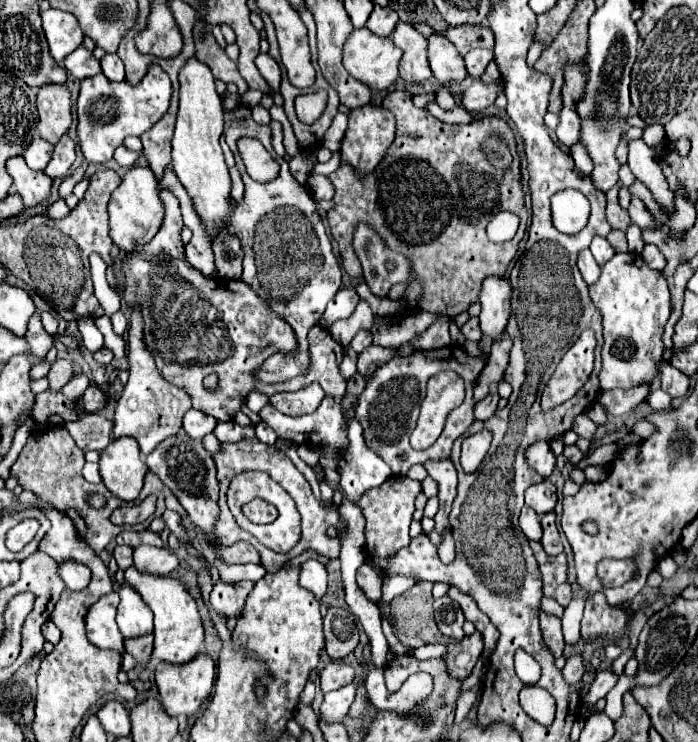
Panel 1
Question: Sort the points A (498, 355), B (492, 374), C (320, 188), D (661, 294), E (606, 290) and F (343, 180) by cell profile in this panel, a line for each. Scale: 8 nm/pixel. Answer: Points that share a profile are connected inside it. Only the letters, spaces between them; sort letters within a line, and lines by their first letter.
A B
C
D E
F

